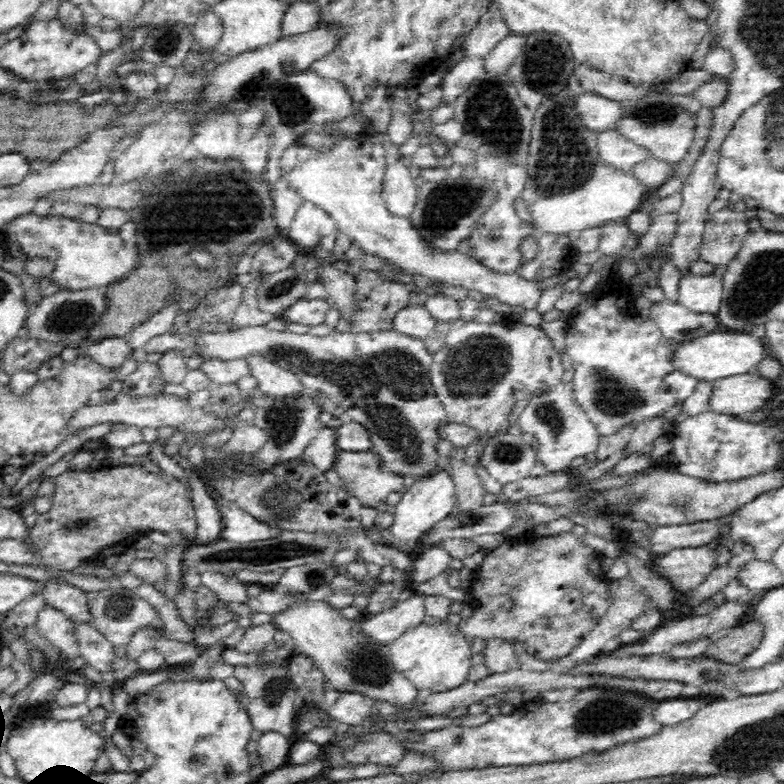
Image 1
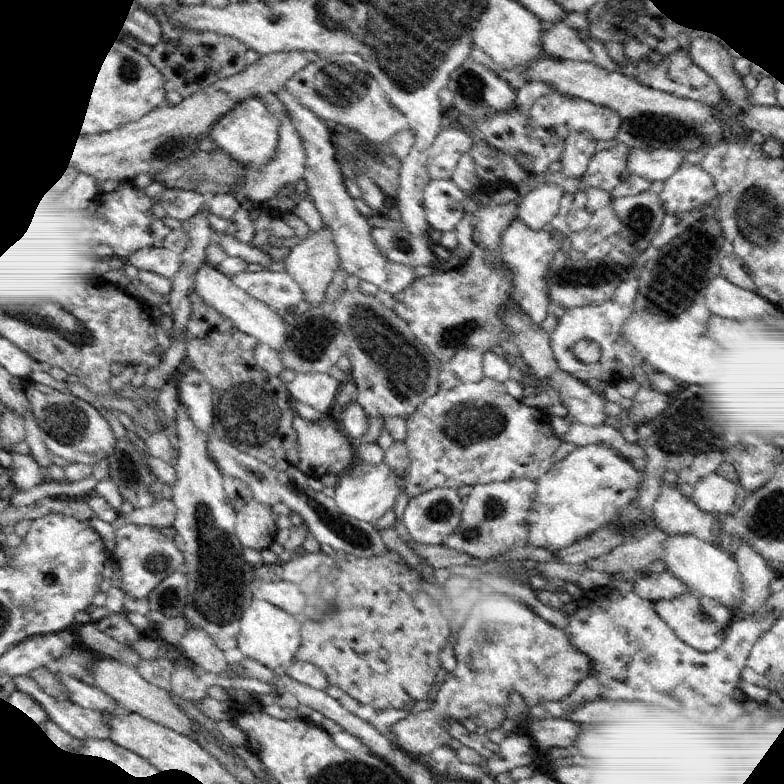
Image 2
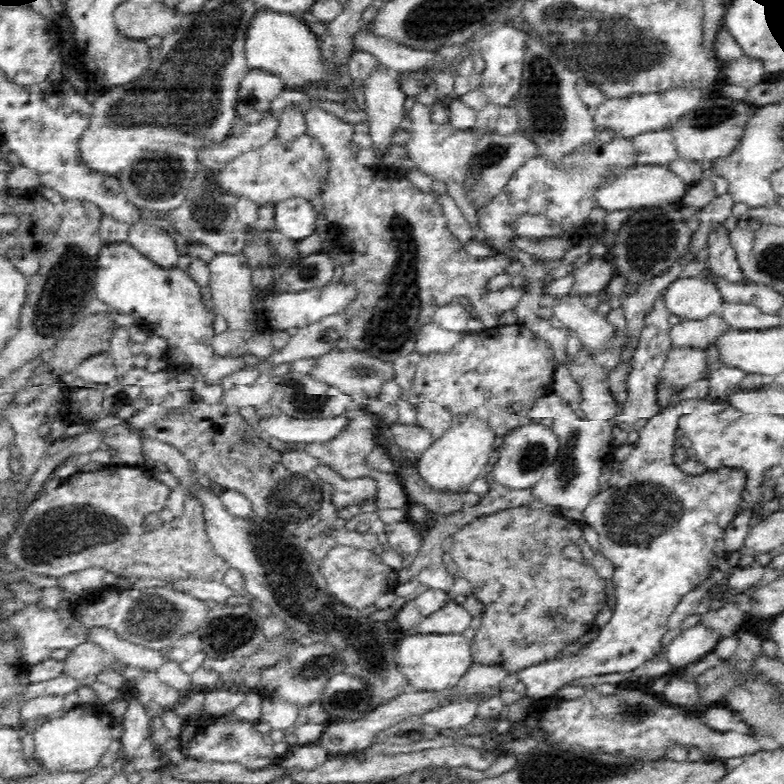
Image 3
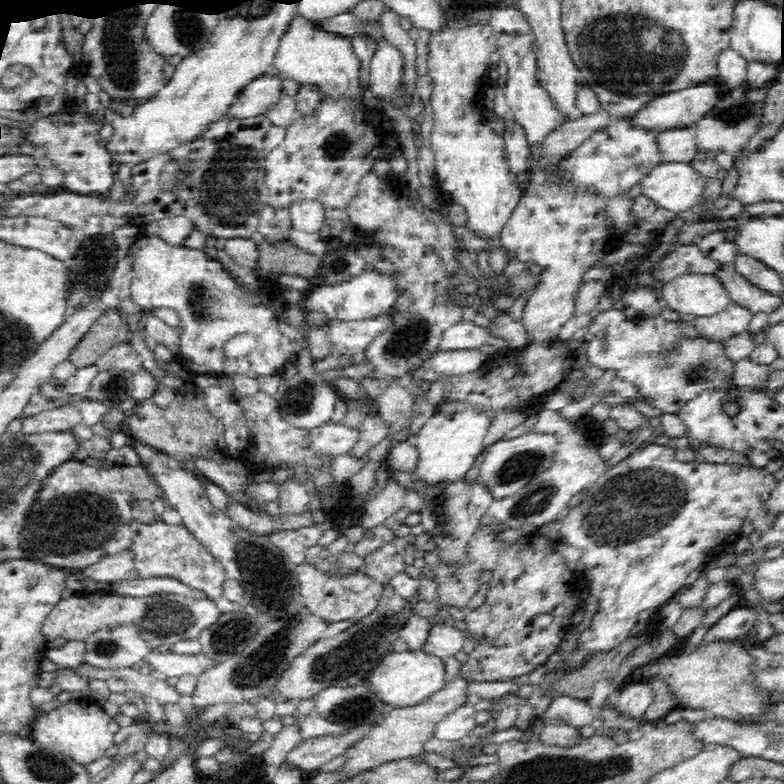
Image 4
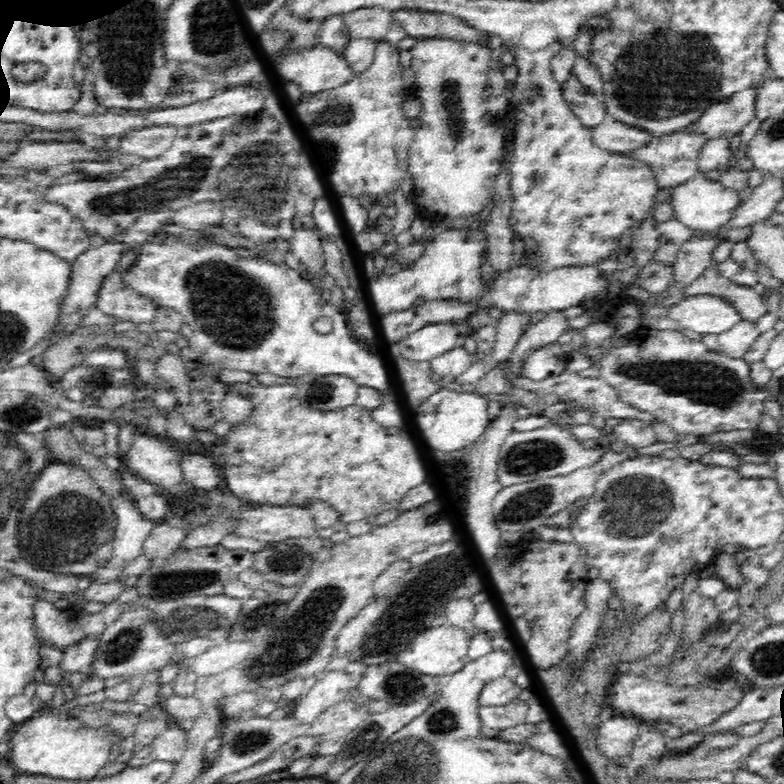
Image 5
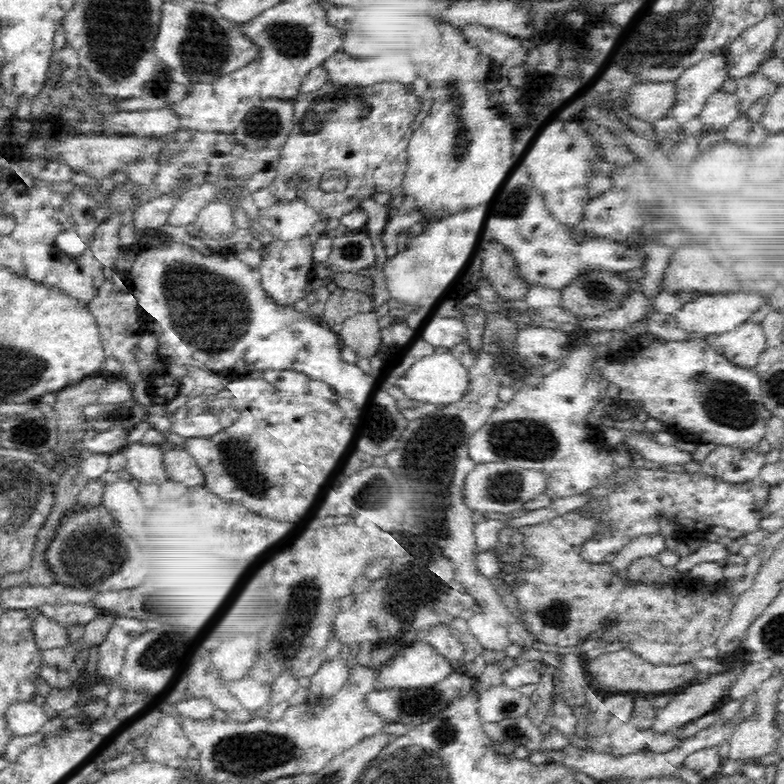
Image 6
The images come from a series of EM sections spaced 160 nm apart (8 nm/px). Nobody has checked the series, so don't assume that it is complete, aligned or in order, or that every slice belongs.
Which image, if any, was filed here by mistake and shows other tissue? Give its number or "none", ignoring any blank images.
none

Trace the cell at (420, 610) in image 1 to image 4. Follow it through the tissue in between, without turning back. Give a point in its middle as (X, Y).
(445, 642)

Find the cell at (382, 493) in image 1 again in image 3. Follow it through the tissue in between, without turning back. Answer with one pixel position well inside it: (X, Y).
(363, 488)

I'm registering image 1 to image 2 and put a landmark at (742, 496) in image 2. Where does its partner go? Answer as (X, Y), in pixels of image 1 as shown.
(731, 281)

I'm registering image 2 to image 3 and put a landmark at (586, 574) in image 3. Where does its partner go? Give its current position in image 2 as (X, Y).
(419, 654)

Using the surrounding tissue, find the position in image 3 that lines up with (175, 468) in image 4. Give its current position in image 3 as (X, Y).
(180, 468)

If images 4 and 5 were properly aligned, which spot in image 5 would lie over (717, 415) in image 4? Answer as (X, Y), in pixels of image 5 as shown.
(707, 423)

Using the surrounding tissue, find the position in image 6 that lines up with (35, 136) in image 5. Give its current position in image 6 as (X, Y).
(23, 126)

